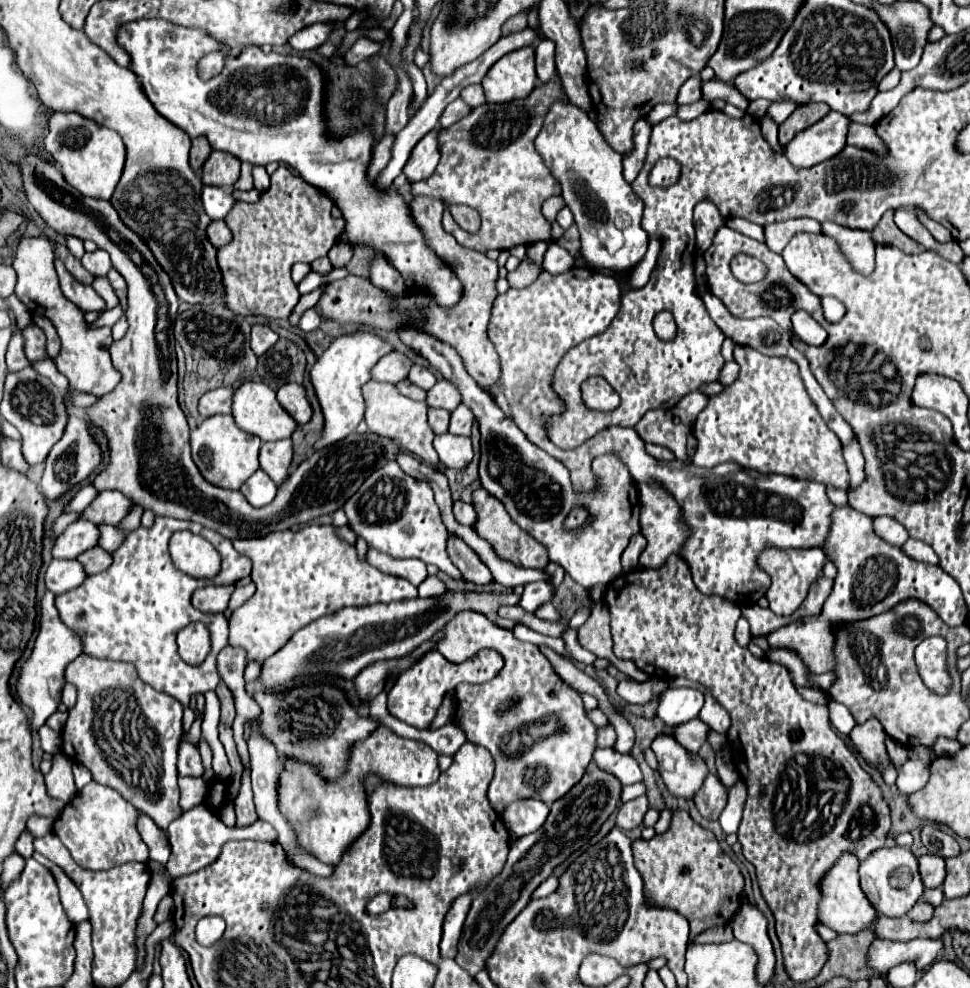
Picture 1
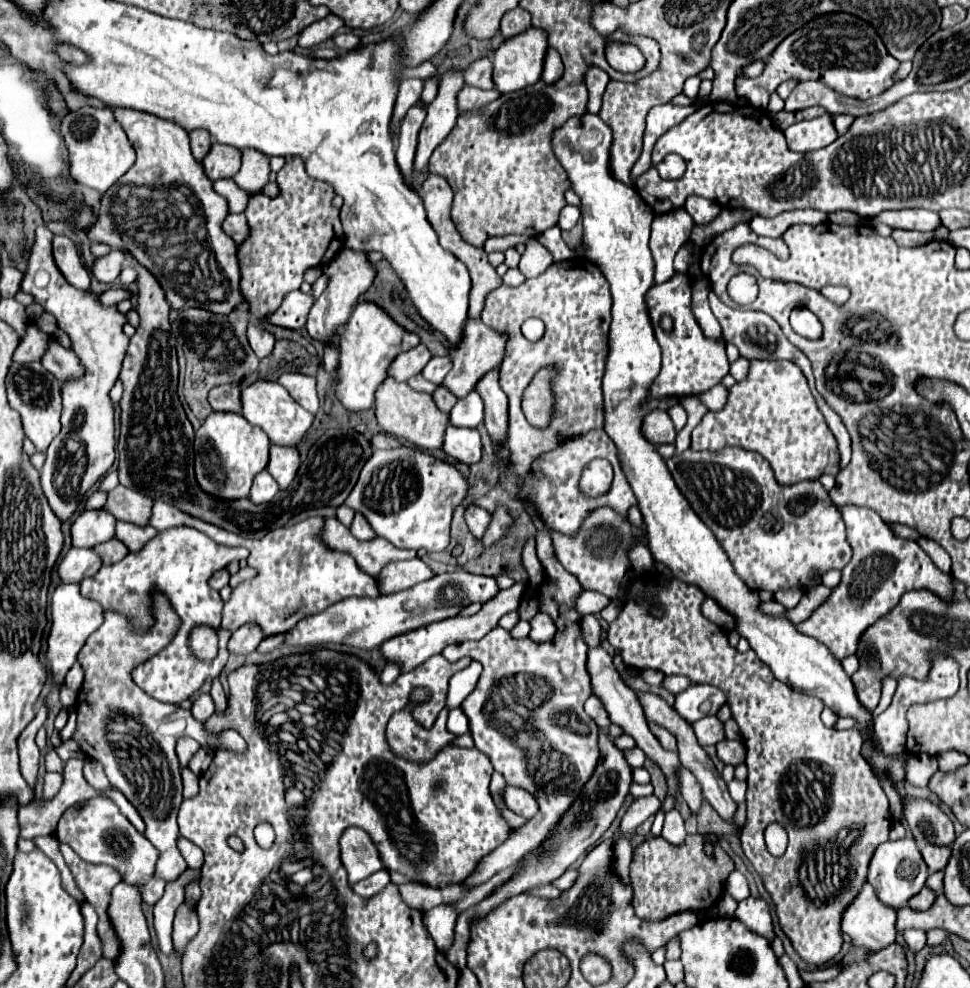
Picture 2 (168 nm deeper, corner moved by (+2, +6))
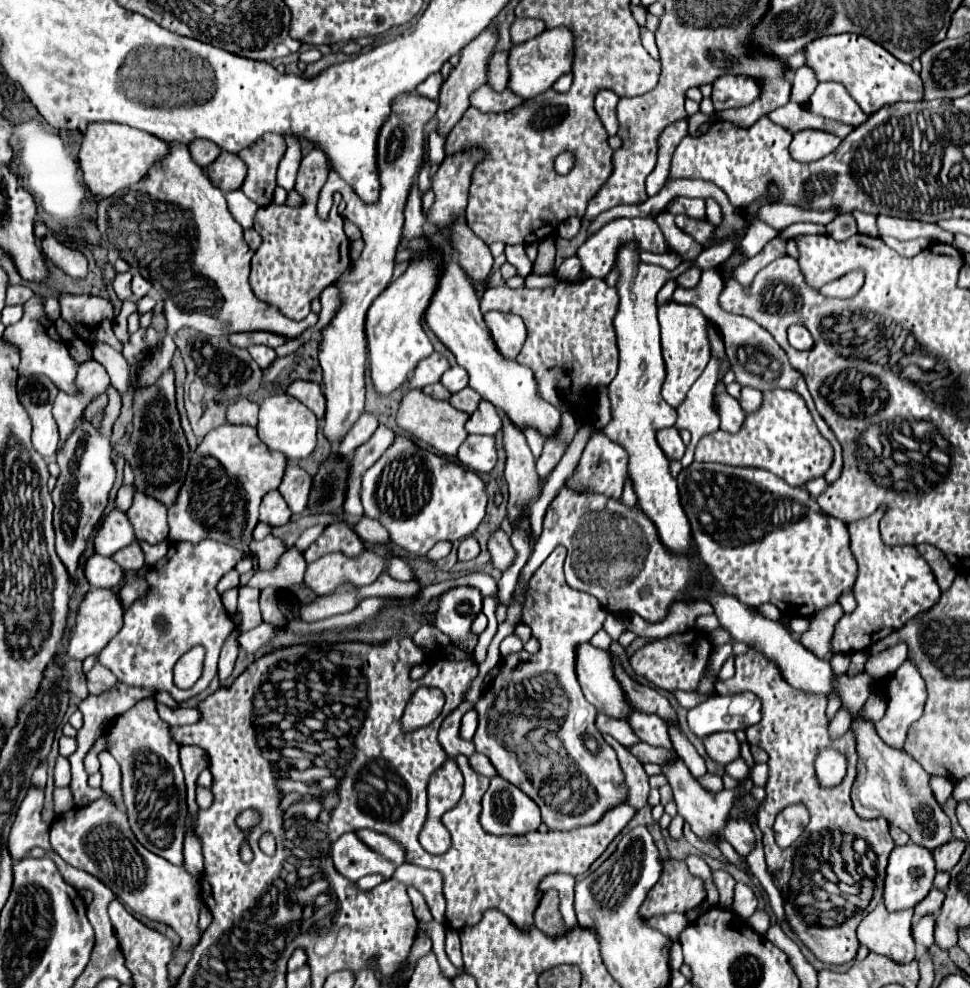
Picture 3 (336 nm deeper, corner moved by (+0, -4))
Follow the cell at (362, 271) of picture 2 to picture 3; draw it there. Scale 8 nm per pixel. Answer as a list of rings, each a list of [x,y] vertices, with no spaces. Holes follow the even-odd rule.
[[[416,93],[406,95],[396,101],[390,119],[380,129],[378,137],[378,169],[380,169],[380,199],[374,205],[366,205],[358,195],[334,173],[330,171],[328,179],[319,194],[318,216],[326,220],[332,207],[333,194],[342,193],[346,209],[342,217],[356,223],[362,231],[364,251],[352,261],[352,265],[336,279],[340,291],[340,305],[334,311],[330,323],[322,329],[322,339],[318,345],[318,359],[324,371],[324,397],[326,397],[326,419],[324,433],[330,443],[344,439],[348,429],[358,421],[364,409],[364,365],[366,365],[366,339],[364,339],[364,315],[372,301],[388,287],[394,271],[394,255],[402,239],[404,225],[404,203],[410,187],[416,181],[418,169],[424,159],[424,125],[436,115],[438,103],[424,99]]]

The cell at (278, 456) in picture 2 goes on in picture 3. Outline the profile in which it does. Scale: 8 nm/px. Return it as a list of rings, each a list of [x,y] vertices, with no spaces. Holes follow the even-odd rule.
[[[294,463],[286,465],[286,471],[284,471],[284,477],[282,477],[278,491],[286,499],[292,513],[304,511],[306,501],[308,501],[310,483],[312,483],[312,477],[300,465],[294,465]]]

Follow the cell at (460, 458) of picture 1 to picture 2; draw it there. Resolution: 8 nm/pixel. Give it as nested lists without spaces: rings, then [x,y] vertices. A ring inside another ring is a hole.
[[[448,427],[446,429],[446,439],[444,439],[444,453],[458,463],[472,465],[478,463],[482,457],[482,441],[478,429],[458,429],[458,427]]]

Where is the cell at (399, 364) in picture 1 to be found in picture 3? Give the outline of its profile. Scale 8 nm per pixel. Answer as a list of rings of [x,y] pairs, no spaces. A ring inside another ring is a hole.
[[[432,353],[430,357],[424,357],[416,369],[410,373],[408,377],[408,387],[410,389],[422,389],[426,385],[432,385],[432,383],[438,383],[442,373],[448,369],[448,361],[440,355],[440,353]]]

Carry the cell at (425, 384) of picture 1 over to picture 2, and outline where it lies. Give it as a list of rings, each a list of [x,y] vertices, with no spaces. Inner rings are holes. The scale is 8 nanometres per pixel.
[[[432,357],[432,361],[424,367],[422,375],[424,375],[428,381],[432,381],[432,383],[442,385],[446,373],[450,371],[450,365],[452,365],[450,357]]]

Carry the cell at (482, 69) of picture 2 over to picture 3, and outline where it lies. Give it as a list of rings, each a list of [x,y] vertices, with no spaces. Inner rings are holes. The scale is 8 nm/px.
[[[508,51],[494,53],[488,61],[488,81],[486,81],[486,85],[490,85],[494,91],[504,91],[506,89],[506,83],[508,83],[506,57],[508,57]]]

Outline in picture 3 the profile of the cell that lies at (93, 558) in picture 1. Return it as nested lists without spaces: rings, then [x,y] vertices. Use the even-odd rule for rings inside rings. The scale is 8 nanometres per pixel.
[[[134,541],[134,543],[130,543],[128,547],[124,547],[124,549],[120,549],[120,551],[116,551],[114,555],[112,555],[112,559],[126,571],[126,569],[142,569],[144,567],[144,559],[142,559],[144,555],[142,555],[142,551],[140,551],[140,545]]]

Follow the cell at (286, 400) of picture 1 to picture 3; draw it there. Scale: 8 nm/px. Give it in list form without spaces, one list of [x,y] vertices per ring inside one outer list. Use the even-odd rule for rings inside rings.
[[[294,381],[294,383],[290,383],[286,393],[296,397],[302,405],[306,405],[318,419],[324,417],[324,409],[326,409],[326,405],[324,405],[324,393],[322,393],[318,383],[312,383],[312,381]]]

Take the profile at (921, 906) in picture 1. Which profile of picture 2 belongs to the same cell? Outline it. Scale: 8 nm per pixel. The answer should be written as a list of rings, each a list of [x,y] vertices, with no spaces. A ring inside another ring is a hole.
[[[924,887],[922,893],[914,895],[914,897],[908,901],[908,905],[910,905],[912,909],[916,909],[916,911],[924,911],[924,909],[930,909],[930,905],[934,903],[934,899],[936,899],[936,893],[934,893],[930,887]]]

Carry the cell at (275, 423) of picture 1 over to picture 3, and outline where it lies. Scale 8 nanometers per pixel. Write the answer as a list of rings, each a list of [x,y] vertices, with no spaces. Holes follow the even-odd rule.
[[[284,393],[270,395],[262,401],[258,415],[258,437],[268,445],[270,451],[286,455],[288,461],[306,459],[316,447],[316,431],[318,431],[316,415],[312,415],[312,411],[308,411],[308,407],[304,407],[298,399]]]

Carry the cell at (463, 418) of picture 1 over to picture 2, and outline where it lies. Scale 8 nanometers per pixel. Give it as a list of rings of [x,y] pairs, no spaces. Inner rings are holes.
[[[476,391],[462,397],[450,411],[450,423],[454,427],[478,427],[478,423],[482,423],[482,417],[484,417],[484,403]]]

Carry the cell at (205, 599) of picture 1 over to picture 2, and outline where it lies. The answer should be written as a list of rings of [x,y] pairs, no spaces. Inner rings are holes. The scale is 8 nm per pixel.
[[[220,569],[218,573],[212,575],[212,579],[210,579],[210,587],[216,589],[216,591],[220,591],[222,587],[228,585],[228,581],[230,581],[230,573],[228,573],[228,569]]]

